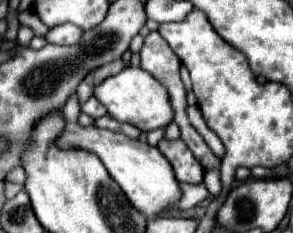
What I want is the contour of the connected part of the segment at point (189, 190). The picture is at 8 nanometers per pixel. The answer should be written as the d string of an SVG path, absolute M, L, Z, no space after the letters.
M182 184L182 200L178 202L176 208L178 208L178 210L188 210L188 208L200 204L202 200L206 200L208 196L210 196L210 194L208 194L208 190L206 190L204 184L200 184L200 186Z

